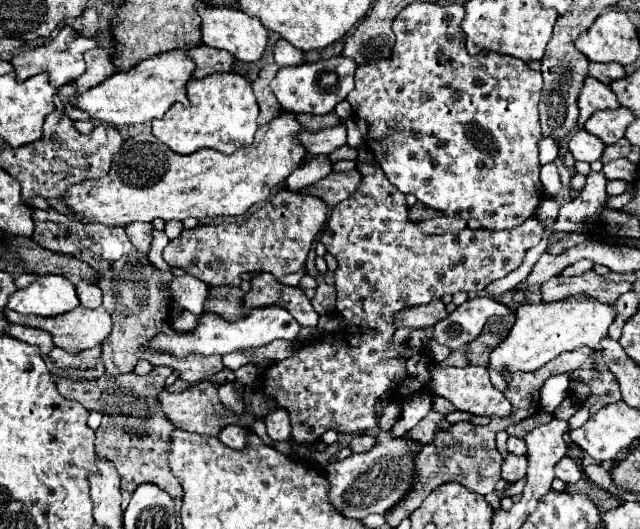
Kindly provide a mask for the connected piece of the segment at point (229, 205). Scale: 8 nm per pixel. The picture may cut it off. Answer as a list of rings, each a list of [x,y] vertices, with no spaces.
[[[281,111],[273,121],[257,129],[251,145],[243,145],[231,155],[215,149],[201,149],[193,155],[177,155],[151,133],[133,135],[123,141],[121,151],[113,157],[109,175],[105,175],[105,179],[89,179],[85,183],[79,183],[77,187],[69,187],[65,205],[77,215],[103,225],[129,225],[133,221],[153,221],[155,217],[161,217],[165,221],[183,221],[187,217],[205,219],[215,215],[243,215],[251,205],[271,199],[275,189],[279,189],[279,183],[283,183],[299,165],[303,165],[307,157],[307,149],[299,141],[299,135],[303,131],[305,127],[299,123],[297,113]]]

